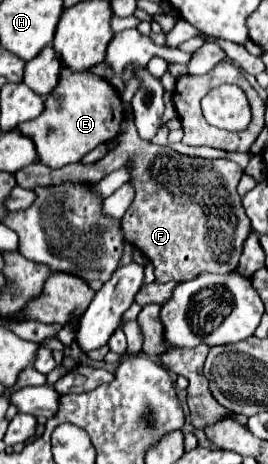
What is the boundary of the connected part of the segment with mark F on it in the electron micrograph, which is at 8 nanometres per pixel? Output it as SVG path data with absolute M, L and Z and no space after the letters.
M122 101L128 117L118 135L118 147L108 151L100 161L84 165L72 163L60 169L32 163L16 173L24 189L52 187L60 183L96 183L108 173L130 165L130 183L134 185L134 203L122 217L122 231L128 243L148 257L154 265L158 283L190 281L200 273L230 273L242 253L242 243L252 225L236 191L242 169L230 159L198 159L180 155L170 147L160 147L138 137L130 117L130 103Z

